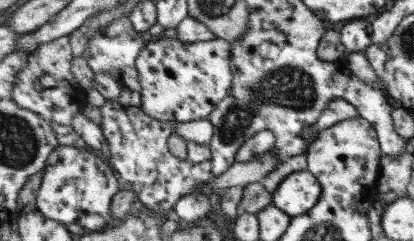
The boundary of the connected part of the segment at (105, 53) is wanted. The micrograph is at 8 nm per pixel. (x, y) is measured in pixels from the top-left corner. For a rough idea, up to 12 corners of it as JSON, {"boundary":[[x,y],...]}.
{"boundary":[[129,16],[99,30],[84,57],[134,91],[146,47]]}

